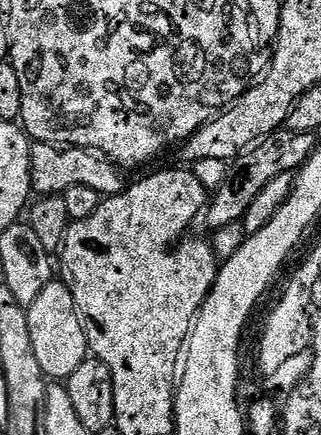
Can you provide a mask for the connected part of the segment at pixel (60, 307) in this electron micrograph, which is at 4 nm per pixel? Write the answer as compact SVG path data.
M50 282L32 307L27 308L27 313L30 341L34 345L34 354L38 356L38 365L45 371L49 380L71 379L72 372L77 371L89 358L90 344L85 320L76 302L72 300L67 282Z

